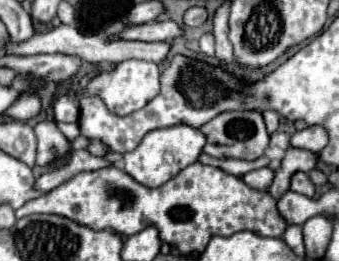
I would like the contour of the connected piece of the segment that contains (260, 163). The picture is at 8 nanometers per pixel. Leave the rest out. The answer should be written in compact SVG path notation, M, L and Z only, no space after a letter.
M202 153L199 157L199 162L204 165L211 165L223 169L223 171L235 175L243 176L245 173L266 167L269 165L269 160L264 157L260 157L255 161L245 161L239 159L217 159Z

